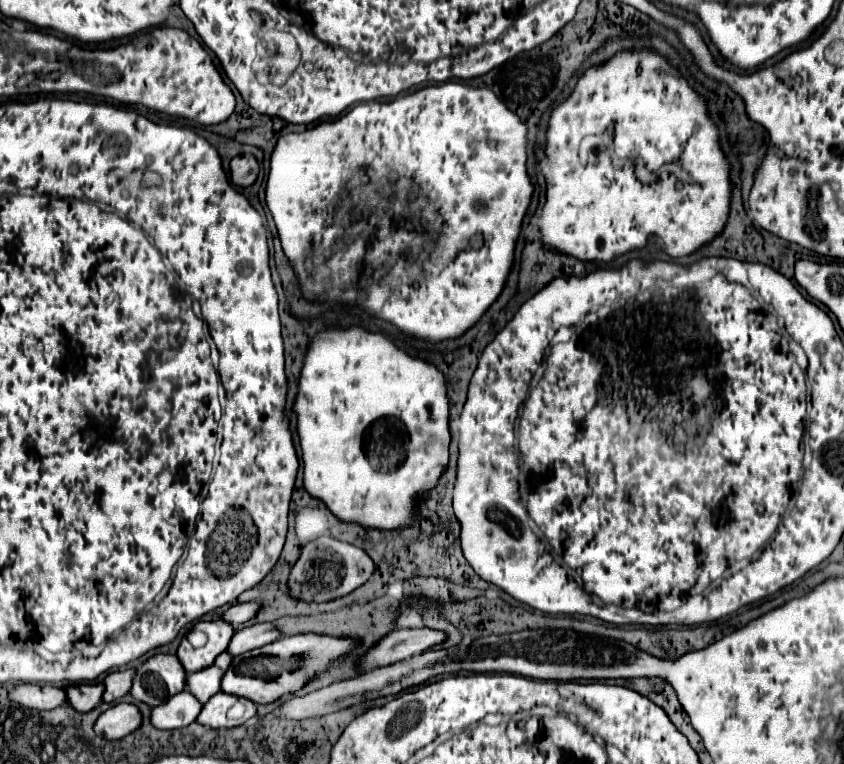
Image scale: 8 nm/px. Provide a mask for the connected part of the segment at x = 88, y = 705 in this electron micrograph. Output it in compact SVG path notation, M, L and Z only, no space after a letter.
M78 684L78 686L68 686L68 704L78 710L78 712L90 712L102 702L104 694L104 684Z

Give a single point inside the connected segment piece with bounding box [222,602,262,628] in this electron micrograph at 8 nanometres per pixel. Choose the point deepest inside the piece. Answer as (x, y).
(239, 614)

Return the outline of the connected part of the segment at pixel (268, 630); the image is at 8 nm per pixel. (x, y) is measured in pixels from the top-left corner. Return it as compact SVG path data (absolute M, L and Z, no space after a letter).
M264 622L264 624L254 624L254 626L248 626L248 628L242 628L234 634L230 646L228 646L228 652L232 656L238 656L238 654L244 654L248 650L254 650L254 648L262 648L274 640L282 638L280 630L270 624L270 622Z

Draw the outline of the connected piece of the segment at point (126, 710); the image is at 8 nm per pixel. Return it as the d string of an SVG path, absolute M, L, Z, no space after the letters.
M116 704L108 708L96 722L94 730L106 740L120 740L132 734L142 724L142 714L134 704Z

